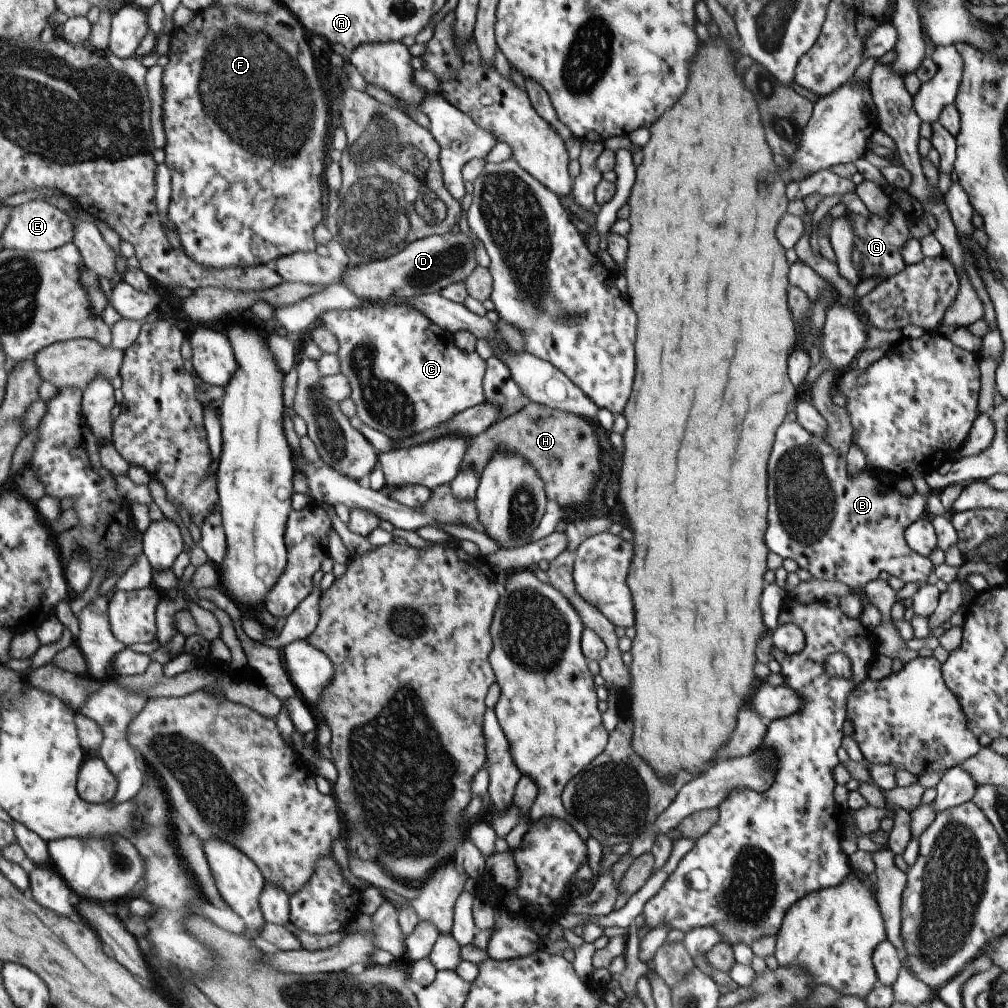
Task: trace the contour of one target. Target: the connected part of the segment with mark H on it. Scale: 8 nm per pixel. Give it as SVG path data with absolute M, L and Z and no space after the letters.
M528 403L522 409L503 417L487 427L482 433L470 438L467 450L461 459L460 469L471 467L477 475L482 473L485 463L495 451L511 451L519 453L542 478L544 493L548 499L553 499L560 507L577 504L587 498L593 484L599 476L599 448L593 433L593 428L586 419L559 409L552 409L535 403Z

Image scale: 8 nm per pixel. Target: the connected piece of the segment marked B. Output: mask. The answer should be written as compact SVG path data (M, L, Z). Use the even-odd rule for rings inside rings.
M797 421L783 422L777 432L775 432L775 442L767 460L767 504L769 504L769 512L767 512L767 530L765 530L765 546L769 548L769 552L777 554L779 558L793 560L799 568L807 570L812 578L817 580L833 580L833 582L841 582L845 586L861 587L869 581L878 580L879 572L887 572L890 576L896 576L899 580L907 582L920 582L927 584L931 581L932 565L929 558L918 555L913 549L907 546L904 541L904 530L908 524L911 524L916 518L919 518L925 513L925 500L915 490L903 496L895 490L893 484L883 484L879 474L875 474L871 469L865 468L858 473L848 473L846 469L846 455L838 453L838 450L832 449L832 446L823 438L812 435L806 431ZM883 486L883 491L880 493L878 487Z

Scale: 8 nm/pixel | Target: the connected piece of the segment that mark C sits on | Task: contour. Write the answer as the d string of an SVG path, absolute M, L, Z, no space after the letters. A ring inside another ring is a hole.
M389 301L373 303L372 305L363 303L362 305L351 307L344 311L328 310L322 312L318 318L323 322L323 326L337 339L338 351L336 352L336 355L340 362L340 373L347 377L349 386L351 387L351 392L348 397L355 405L356 416L363 424L369 426L369 428L386 434L394 441L397 441L398 439L407 439L416 433L434 431L443 423L449 421L450 418L453 418L457 413L463 412L469 407L484 402L482 378L485 370L485 361L481 360L474 350L467 353L463 352L460 348L457 348L453 342L452 333L448 333L442 328L439 328L431 319L428 319L414 306L408 305L407 303L390 303Z

